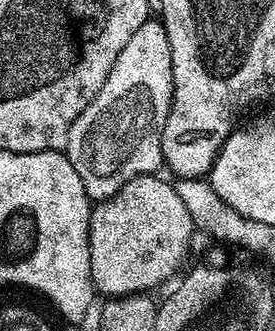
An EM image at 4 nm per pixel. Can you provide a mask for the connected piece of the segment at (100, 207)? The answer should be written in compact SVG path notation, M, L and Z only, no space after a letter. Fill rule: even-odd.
M138 176L114 196L93 205L88 229L90 276L93 287L109 299L152 292L163 282L171 283L188 258L188 245L194 235L190 213L175 185L160 177Z

